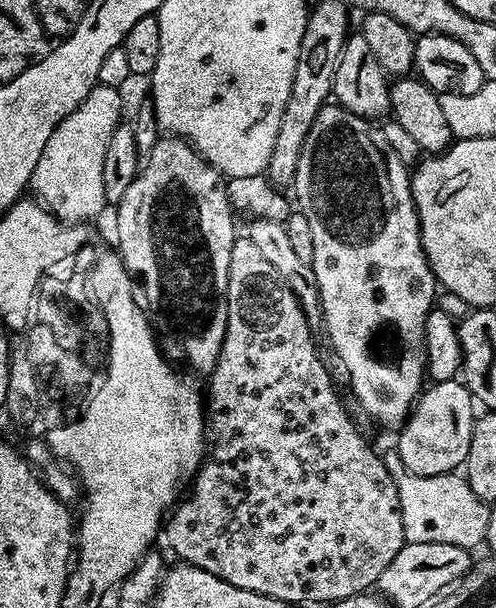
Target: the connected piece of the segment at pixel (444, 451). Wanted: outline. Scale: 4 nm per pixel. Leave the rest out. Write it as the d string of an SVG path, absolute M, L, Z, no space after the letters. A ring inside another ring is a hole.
M463 381L429 385L399 427L400 439L394 442L394 448L400 453L404 467L418 476L438 476L459 471L470 452L474 421L472 406L474 407L474 399Z

